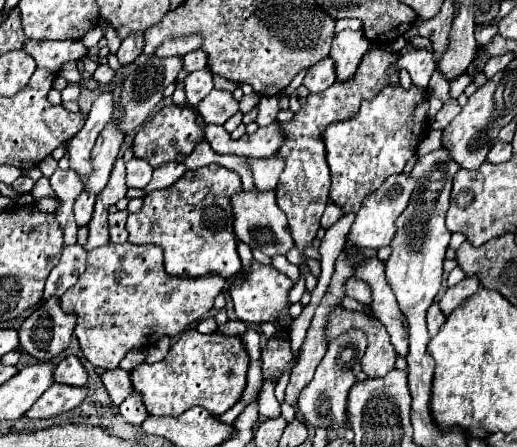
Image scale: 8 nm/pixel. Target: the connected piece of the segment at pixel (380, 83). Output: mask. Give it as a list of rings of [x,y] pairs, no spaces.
[[[384,45],[368,51],[354,73],[354,79],[346,83],[334,83],[324,93],[310,93],[306,103],[300,107],[298,113],[290,121],[278,123],[280,133],[284,135],[282,147],[276,151],[276,157],[284,159],[284,171],[280,173],[276,185],[276,205],[288,217],[288,229],[292,233],[294,243],[300,251],[306,249],[316,237],[320,229],[320,217],[328,203],[330,193],[330,171],[326,169],[326,145],[324,145],[324,129],[336,121],[348,121],[360,111],[362,101],[372,101],[384,87],[398,85],[398,57],[388,53]]]

